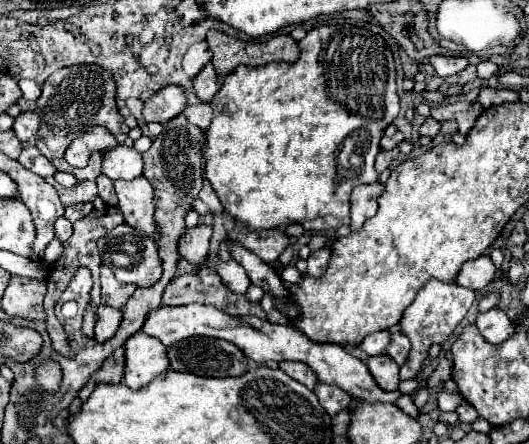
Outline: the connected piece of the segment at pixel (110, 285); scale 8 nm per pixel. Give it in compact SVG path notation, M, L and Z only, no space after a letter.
M101 267L101 305L123 309L137 285L119 283L109 267Z

